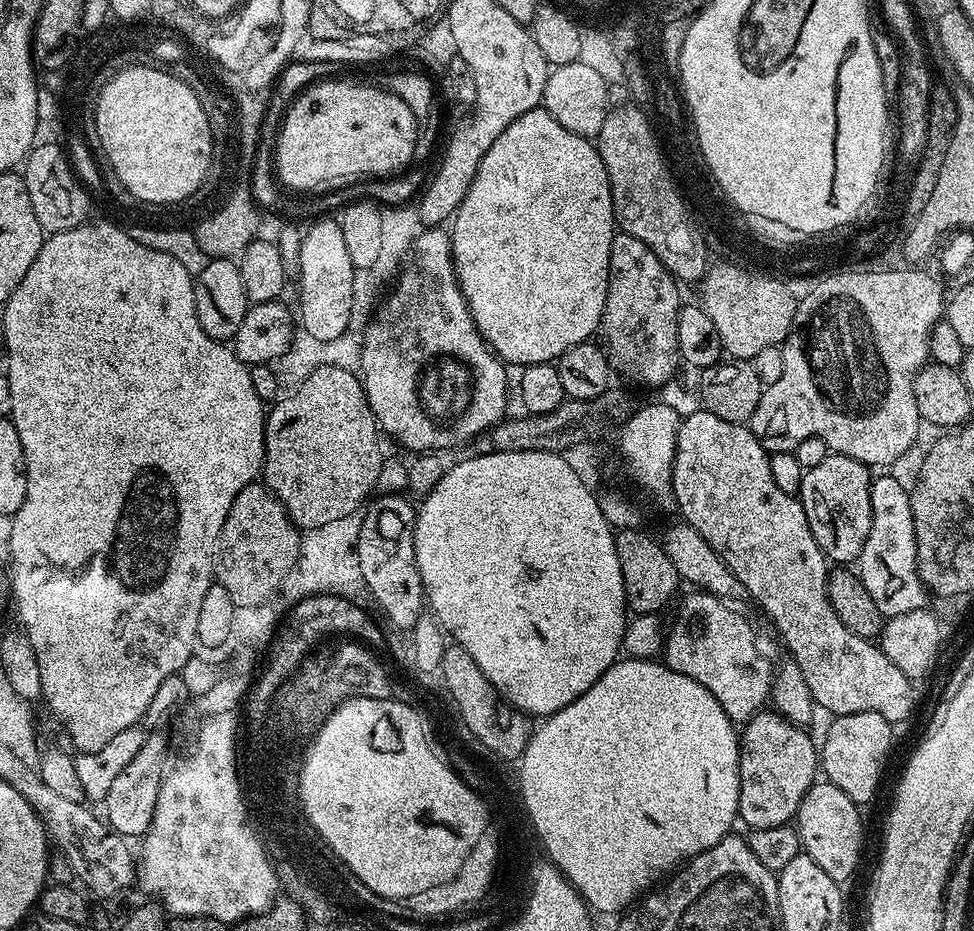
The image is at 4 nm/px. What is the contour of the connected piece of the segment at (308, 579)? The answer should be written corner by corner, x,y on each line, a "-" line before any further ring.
353,514
346,518
338,518
338,522
326,522
326,526
307,529
303,533
300,541
300,562
296,566
294,573
294,584
298,593
304,596
312,595
338,595
349,598
359,597
359,592
365,591
364,579
362,578
362,566
358,566
358,534
360,533
359,515

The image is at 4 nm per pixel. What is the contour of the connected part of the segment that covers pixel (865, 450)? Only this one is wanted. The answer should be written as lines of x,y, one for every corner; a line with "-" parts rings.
916,266
904,268
893,267
887,272
880,273
858,273
833,271
825,280
820,280
796,305
794,322
788,336
784,339
782,349
784,352
785,366
782,369
782,376
778,382
765,387
764,393
760,396
758,410
754,410
750,421
750,427
758,442
764,447
765,452
795,452
798,442
805,438
817,436
826,442
826,446
836,454
849,456
858,462
875,466
875,464
896,464
912,448
916,435
922,429
922,421
918,414
918,402
914,400
914,378
925,364
929,363
930,353
928,343
932,327
945,315
946,312
946,291
939,284
941,281
935,275
928,272
919,272
921,269

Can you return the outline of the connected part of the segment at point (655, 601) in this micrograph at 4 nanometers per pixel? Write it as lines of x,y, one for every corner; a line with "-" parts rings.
633,526
621,528
615,533
618,562
622,566
624,602
633,613
660,614
668,603
673,603
674,597
681,591
682,579
674,563
667,557
663,543
657,537
656,541
654,537
639,532
640,530

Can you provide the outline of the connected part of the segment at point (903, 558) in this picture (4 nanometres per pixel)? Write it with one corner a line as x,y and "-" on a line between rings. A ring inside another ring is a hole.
877,475
872,481
870,502
872,503
872,525
870,534
866,538
866,546
862,546
862,554
858,561
859,580
878,606
878,610
885,614
928,608
930,593
916,572
916,535
914,534
914,518
910,510
909,489
903,488
892,476

